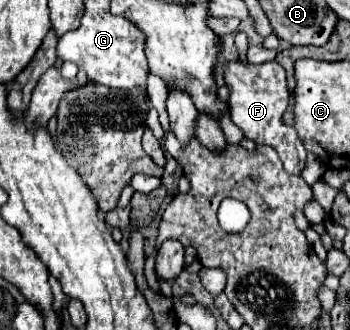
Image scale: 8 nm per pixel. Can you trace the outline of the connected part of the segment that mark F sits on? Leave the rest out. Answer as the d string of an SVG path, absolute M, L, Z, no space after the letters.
M240 61L228 63L226 69L226 85L232 89L230 93L230 119L236 123L248 139L254 143L264 143L276 149L276 153L282 157L284 171L290 175L300 175L306 165L306 149L298 141L298 135L294 133L292 125L286 125L282 115L288 107L288 83L286 83L286 71L280 63L268 61L262 65L244 65Z

